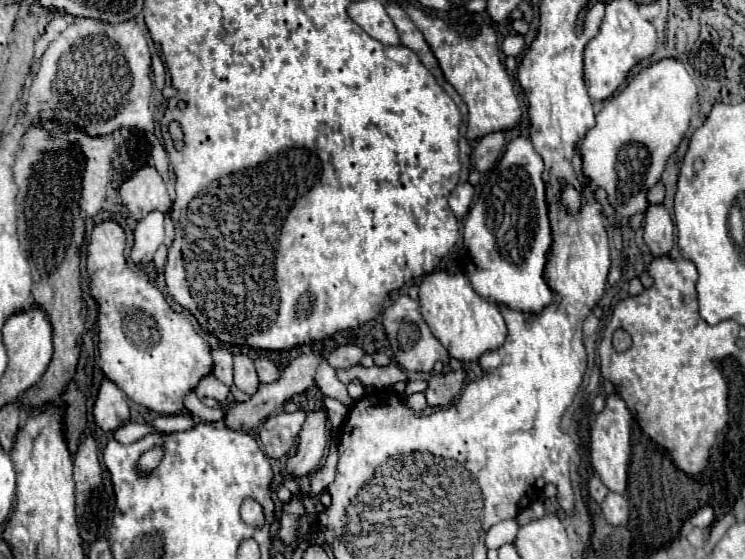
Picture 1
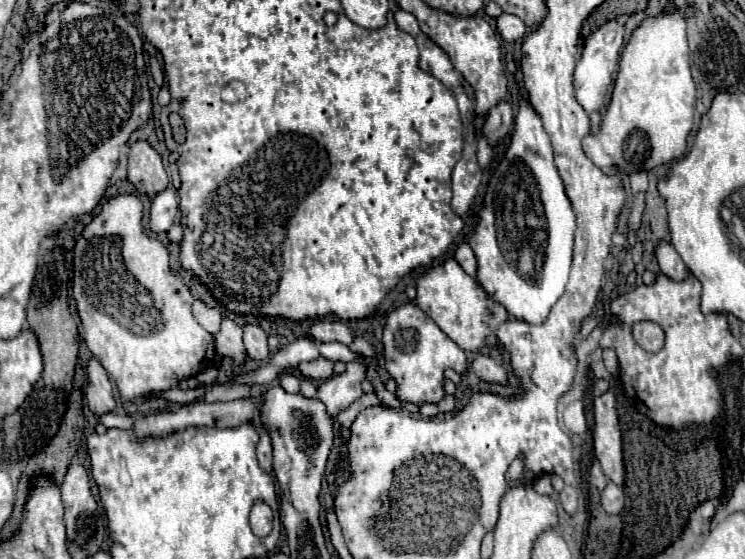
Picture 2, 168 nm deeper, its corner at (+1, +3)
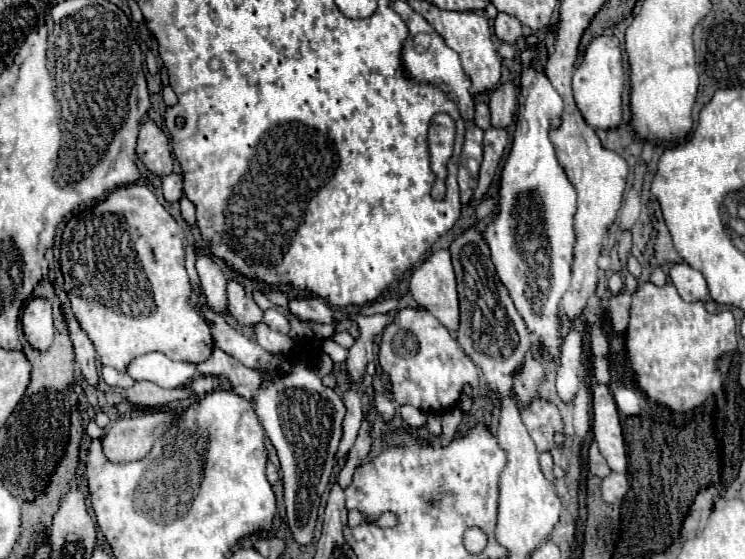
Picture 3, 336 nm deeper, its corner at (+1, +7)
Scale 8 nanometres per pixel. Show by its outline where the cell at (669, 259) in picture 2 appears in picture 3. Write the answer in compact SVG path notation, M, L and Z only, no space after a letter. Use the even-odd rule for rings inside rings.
M675 264L671 268L671 282L679 290L681 298L687 302L707 302L709 288L701 272L693 270L689 264Z

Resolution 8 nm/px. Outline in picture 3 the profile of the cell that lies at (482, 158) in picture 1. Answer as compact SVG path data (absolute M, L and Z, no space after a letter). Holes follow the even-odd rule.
M513 82L499 84L489 96L491 108L491 126L507 128L513 122L517 110L517 88Z

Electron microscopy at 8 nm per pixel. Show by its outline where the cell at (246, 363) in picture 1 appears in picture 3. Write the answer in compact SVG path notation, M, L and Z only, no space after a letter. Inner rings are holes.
M195 248L195 256L197 256L195 268L201 278L201 286L207 294L209 304L217 312L225 312L227 310L227 294L225 294L227 280L223 276L223 270L217 266L217 262L209 254L203 252L203 248Z

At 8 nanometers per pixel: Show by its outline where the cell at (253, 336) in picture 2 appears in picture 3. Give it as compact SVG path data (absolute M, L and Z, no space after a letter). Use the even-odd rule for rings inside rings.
M235 280L227 282L227 300L229 300L229 314L239 324L253 326L263 320L261 308L253 302L251 294L247 294L239 282L235 282Z

